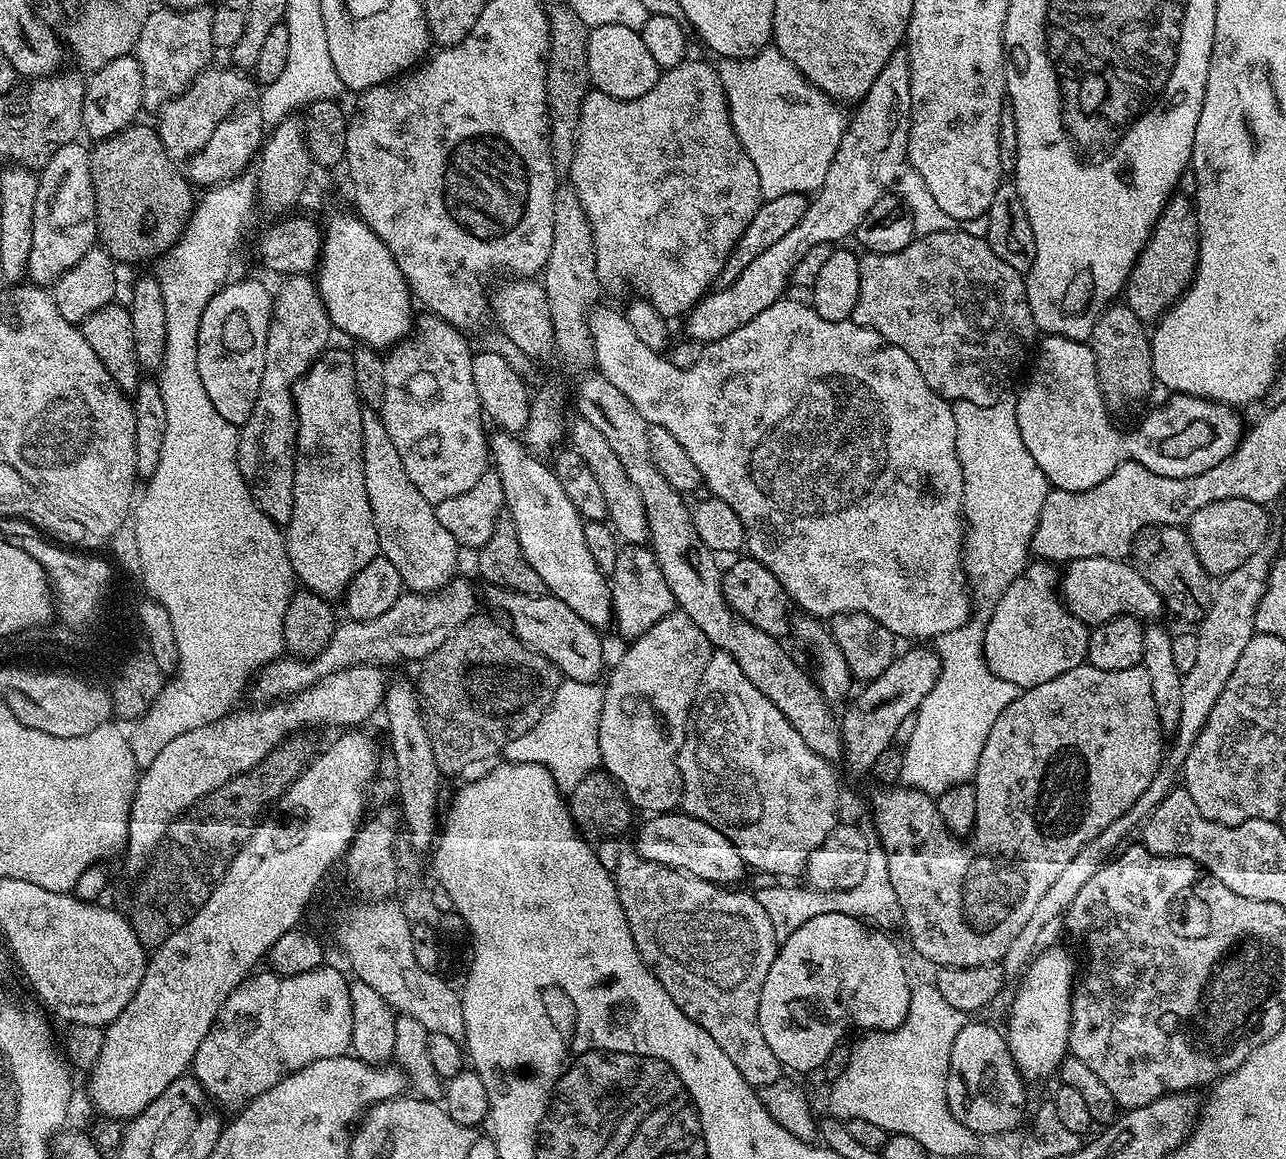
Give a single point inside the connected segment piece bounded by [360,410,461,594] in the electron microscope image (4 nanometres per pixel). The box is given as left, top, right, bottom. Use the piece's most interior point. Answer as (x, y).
(424, 553)

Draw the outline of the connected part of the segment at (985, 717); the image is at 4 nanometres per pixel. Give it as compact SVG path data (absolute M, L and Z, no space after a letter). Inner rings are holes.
M969 619L958 630L935 637L934 651L940 655L938 682L934 682L934 690L921 702L914 717L914 734L902 748L904 761L899 783L933 798L975 777L982 746L986 746L986 738L994 722L998 722L998 714L1022 691L1014 682L998 678L988 669L984 658L986 624L983 619L976 619Z

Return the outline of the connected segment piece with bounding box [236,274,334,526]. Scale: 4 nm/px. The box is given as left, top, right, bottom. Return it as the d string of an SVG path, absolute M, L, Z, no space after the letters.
M292 274L275 293L272 302L272 317L266 338L266 362L262 370L262 386L258 386L258 398L250 418L239 425L240 441L236 461L242 478L252 491L257 506L275 524L286 526L294 514L294 466L296 465L296 384L308 373L310 366L329 347L328 339L334 336L332 320L328 317L326 306L320 297L320 289L315 279L308 274Z

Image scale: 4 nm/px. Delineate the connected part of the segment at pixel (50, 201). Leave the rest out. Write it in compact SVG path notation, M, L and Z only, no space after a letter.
M80 142L64 144L54 154L54 158L50 158L50 162L46 162L46 166L39 169L38 175L38 198L34 198L34 246L30 246L30 262L28 263L27 279L37 286L51 286L56 283L56 279L62 274L66 274L78 262L78 258L82 258L82 254L86 254L97 243L96 216L95 216L95 194L94 186L91 182L91 158L89 149L83 148Z

